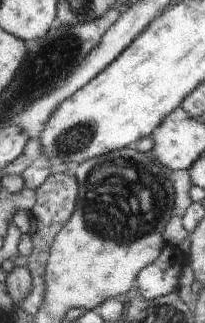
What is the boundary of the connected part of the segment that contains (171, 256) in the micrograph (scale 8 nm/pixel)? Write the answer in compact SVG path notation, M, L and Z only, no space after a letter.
M169 243L163 244L157 260L154 260L137 273L135 286L139 290L138 294L143 299L151 300L177 291L181 269L185 264L187 264L187 256L177 246L172 246Z

